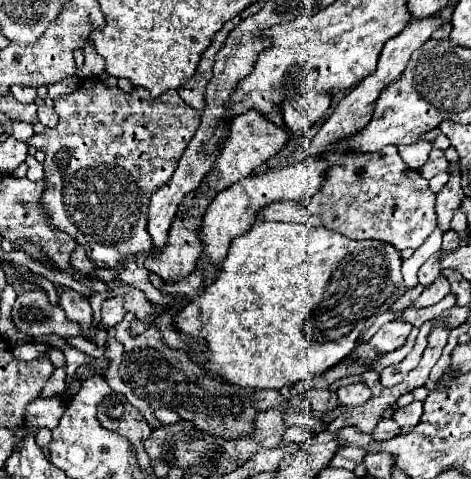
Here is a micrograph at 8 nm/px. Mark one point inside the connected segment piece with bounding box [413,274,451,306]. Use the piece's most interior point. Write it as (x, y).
(439, 288)

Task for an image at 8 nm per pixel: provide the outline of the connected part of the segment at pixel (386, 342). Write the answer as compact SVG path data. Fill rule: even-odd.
M393 320L393 322L387 322L373 338L371 338L371 344L381 350L381 352L391 352L391 350L397 350L401 348L405 342L407 342L407 336L411 332L411 324L405 322L405 320Z

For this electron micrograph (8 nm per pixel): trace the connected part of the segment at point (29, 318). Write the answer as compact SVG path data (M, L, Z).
M45 290L19 294L13 306L13 322L19 328L19 332L29 336L59 334L61 338L69 338L81 334L81 326L65 318L61 306L51 304L47 300Z

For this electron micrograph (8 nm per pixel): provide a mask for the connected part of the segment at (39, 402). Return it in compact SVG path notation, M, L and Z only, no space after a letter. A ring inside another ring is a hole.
M61 396L53 398L37 398L27 406L27 416L25 416L25 428L33 434L37 434L41 428L53 430L65 410L65 402Z

